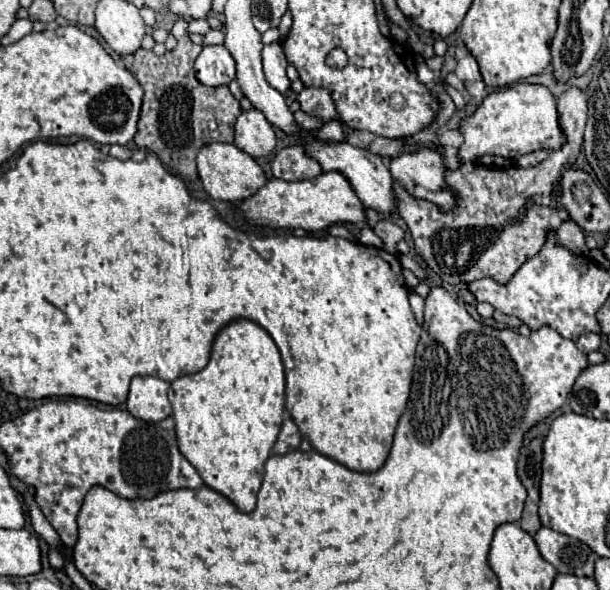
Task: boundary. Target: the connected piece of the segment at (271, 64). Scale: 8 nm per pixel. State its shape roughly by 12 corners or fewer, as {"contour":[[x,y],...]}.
{"contour":[[279,41],[263,47],[263,71],[279,93],[291,89]]}

